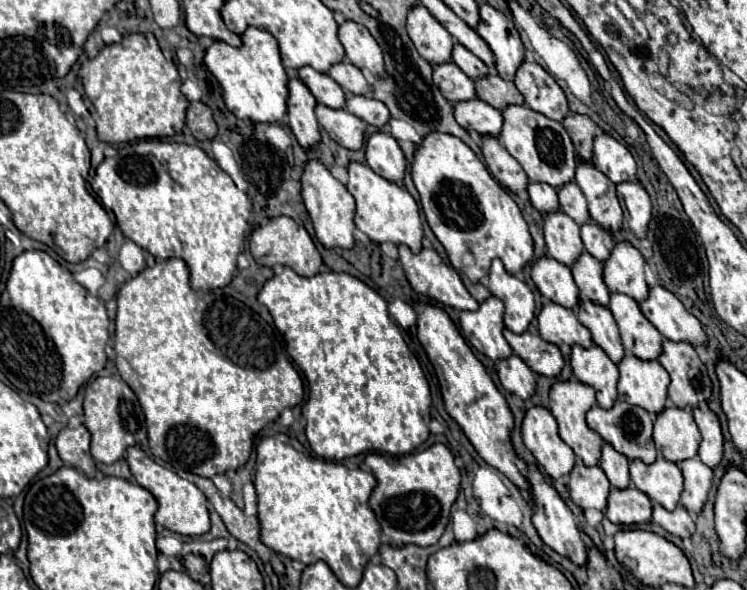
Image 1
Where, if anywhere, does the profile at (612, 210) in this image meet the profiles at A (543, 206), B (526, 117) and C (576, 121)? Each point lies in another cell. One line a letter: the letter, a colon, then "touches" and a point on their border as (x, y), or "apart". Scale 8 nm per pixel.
A: apart
B: touches (575, 170)
C: touches (585, 161)

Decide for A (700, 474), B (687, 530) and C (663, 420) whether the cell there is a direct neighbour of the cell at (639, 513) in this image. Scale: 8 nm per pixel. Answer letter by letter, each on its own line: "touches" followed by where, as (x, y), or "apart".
A: apart
B: touches (651, 511)
C: apart

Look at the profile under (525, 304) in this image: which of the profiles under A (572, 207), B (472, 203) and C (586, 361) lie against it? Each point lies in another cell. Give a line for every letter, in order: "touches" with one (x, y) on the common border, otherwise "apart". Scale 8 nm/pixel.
A: apart
B: touches (503, 265)
C: apart

